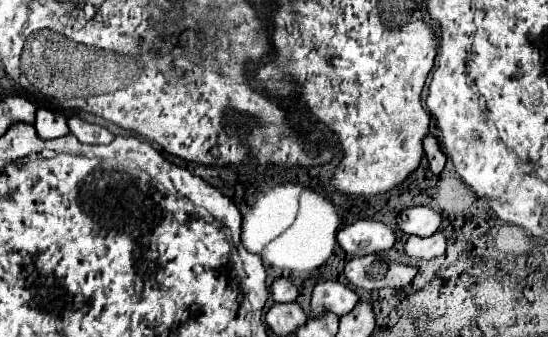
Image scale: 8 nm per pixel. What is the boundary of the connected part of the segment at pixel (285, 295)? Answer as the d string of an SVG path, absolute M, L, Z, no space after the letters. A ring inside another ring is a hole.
M277 279L271 285L271 297L277 303L293 303L297 299L297 295L299 295L297 287L291 281L287 281L287 279Z

